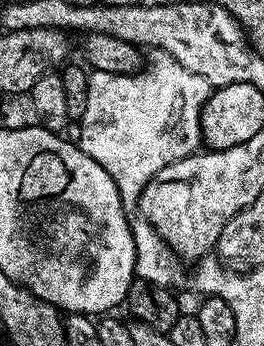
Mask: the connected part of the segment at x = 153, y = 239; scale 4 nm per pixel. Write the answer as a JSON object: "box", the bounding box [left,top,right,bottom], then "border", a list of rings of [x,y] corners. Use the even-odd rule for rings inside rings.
{"box":[77,52,212,288],"border":[[[162,52],[152,53],[145,68],[136,74],[115,75],[103,71],[91,74],[89,104],[85,104],[85,116],[77,122],[77,144],[85,156],[93,156],[117,184],[133,232],[136,279],[168,288],[175,286],[175,277],[179,274],[175,267],[177,255],[163,243],[163,237],[151,227],[149,220],[145,220],[139,207],[139,194],[161,168],[200,149],[199,118],[212,91],[211,82],[205,80],[205,76],[189,72],[189,68],[177,64],[173,56]]]}

